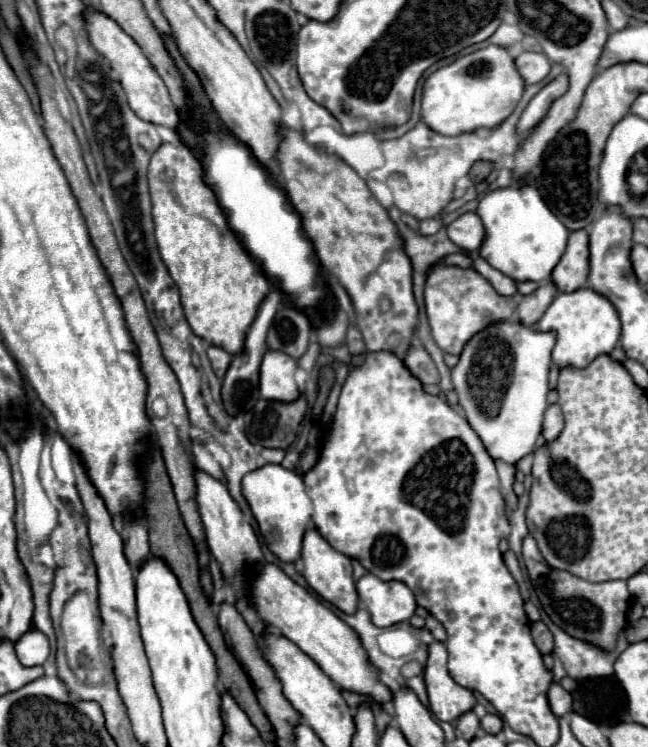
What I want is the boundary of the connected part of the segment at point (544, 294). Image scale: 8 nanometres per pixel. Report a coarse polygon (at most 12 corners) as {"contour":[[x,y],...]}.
{"contour":[[553,282],[519,300],[519,322],[535,324],[553,302]]}

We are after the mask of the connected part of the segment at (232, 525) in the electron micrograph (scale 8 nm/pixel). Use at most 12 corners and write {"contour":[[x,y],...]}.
{"contour":[[195,472],[207,544],[251,632],[269,626],[241,600],[245,564],[263,564],[223,482]]}

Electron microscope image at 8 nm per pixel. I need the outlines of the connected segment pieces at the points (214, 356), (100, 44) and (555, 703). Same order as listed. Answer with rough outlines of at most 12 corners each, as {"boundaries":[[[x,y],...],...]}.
{"boundaries":[[[211,346],[207,356],[217,378],[223,378],[231,354]],[[85,12],[93,48],[129,108],[171,130],[179,112],[149,58],[117,22]],[[561,684],[549,688],[549,702],[555,716],[573,708],[571,694]]]}

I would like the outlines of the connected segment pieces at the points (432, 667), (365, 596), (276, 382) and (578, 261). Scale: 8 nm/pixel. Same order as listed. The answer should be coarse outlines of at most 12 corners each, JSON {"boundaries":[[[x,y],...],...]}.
{"boundaries":[[[443,642],[429,646],[425,684],[437,720],[453,722],[477,704],[447,672]],[[373,574],[357,580],[373,624],[387,628],[415,614],[407,584]],[[267,350],[259,390],[265,400],[293,402],[297,360]],[[569,234],[551,280],[575,292],[589,278],[589,234]]]}

